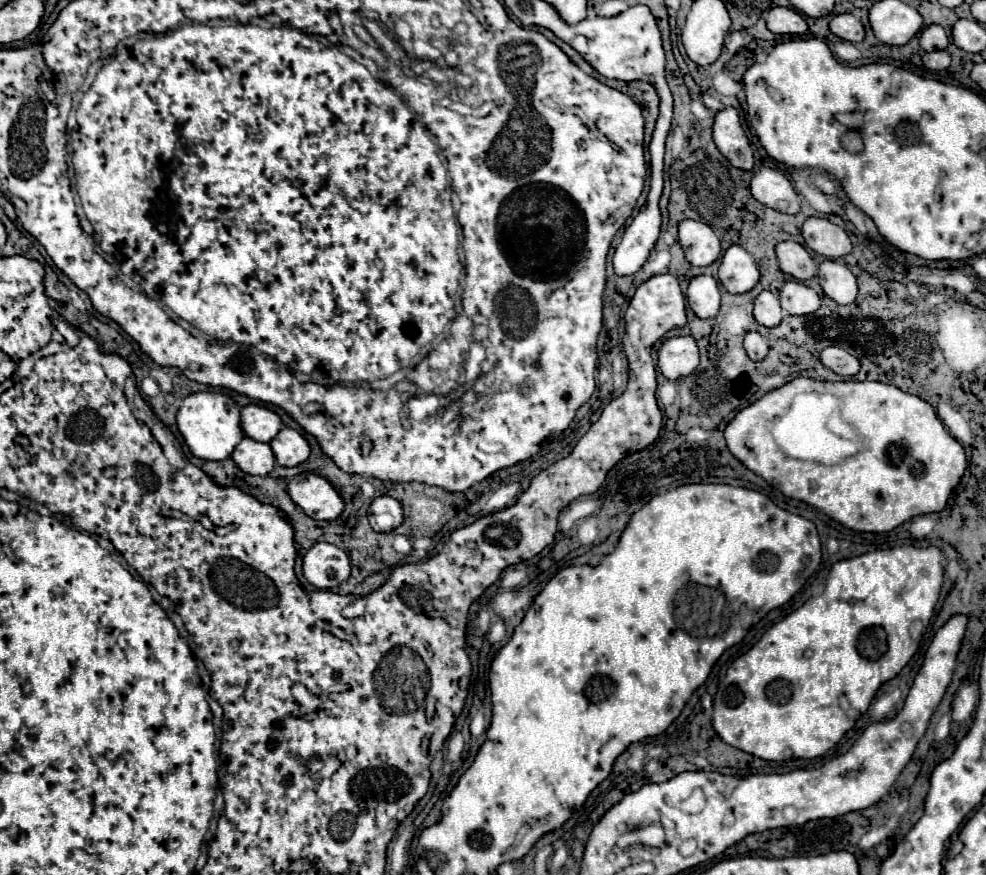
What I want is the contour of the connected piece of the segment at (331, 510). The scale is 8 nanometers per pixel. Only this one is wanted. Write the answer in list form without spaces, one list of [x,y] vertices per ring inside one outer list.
[[[305,472],[287,482],[291,500],[313,520],[335,520],[343,512],[343,500],[321,476]]]

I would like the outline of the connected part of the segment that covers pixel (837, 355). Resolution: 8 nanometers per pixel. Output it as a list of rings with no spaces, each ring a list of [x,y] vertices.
[[[829,346],[821,352],[823,366],[831,368],[833,372],[841,376],[855,376],[859,372],[859,360],[847,352],[843,352],[839,346]]]

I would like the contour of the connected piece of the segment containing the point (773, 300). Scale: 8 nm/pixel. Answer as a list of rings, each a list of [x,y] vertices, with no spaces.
[[[763,290],[757,298],[755,298],[755,308],[753,308],[753,316],[759,324],[773,328],[783,320],[783,310],[779,306],[779,298],[775,294],[771,294],[769,290]]]

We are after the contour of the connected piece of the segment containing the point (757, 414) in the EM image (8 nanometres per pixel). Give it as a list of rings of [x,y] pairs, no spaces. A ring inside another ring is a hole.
[[[799,376],[737,412],[723,434],[729,452],[751,472],[765,478],[787,498],[807,502],[823,510],[835,522],[857,532],[889,532],[913,516],[943,510],[967,468],[967,456],[961,444],[947,434],[933,406],[919,396],[883,382],[819,382]],[[803,392],[845,398],[841,412],[835,412],[827,422],[829,430],[843,438],[857,438],[851,428],[855,426],[867,442],[857,458],[831,466],[831,490],[829,474],[819,478],[817,468],[821,466],[787,458],[771,438],[773,418],[785,414],[793,398]]]

